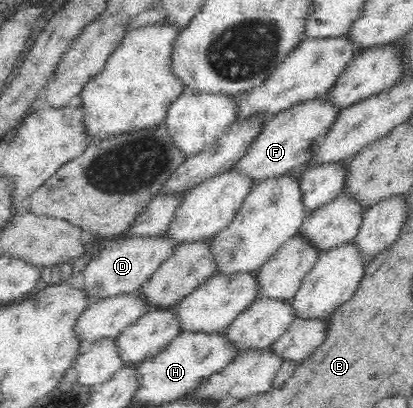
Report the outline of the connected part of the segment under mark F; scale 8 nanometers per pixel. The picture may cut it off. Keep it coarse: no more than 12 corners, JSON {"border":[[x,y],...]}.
{"border":[[316,98],[265,120],[232,172],[286,175],[340,108]]}

